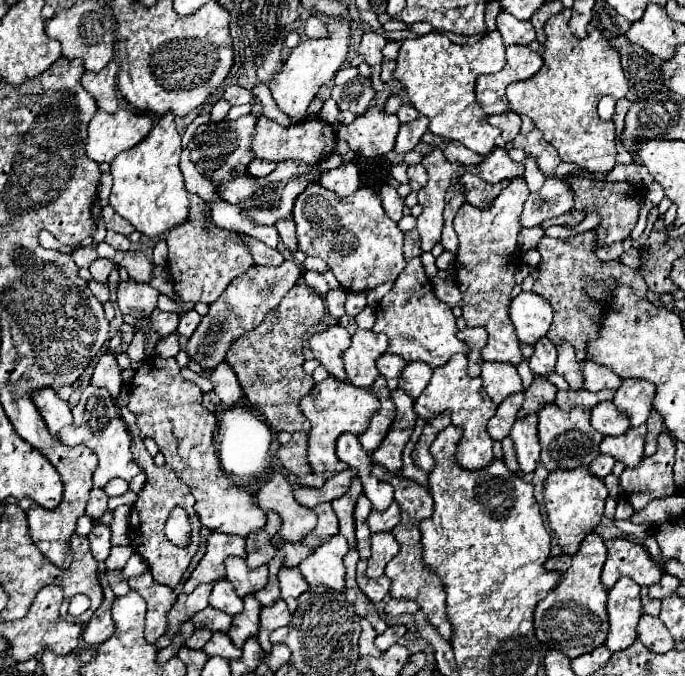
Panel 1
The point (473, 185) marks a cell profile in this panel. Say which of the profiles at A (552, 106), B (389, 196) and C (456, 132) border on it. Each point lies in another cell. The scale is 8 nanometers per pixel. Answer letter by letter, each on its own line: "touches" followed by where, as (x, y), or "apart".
A: apart
B: apart
C: apart

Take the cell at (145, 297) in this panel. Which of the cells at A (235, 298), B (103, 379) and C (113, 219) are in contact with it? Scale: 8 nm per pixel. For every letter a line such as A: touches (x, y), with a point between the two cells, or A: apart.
A: apart
B: apart
C: apart

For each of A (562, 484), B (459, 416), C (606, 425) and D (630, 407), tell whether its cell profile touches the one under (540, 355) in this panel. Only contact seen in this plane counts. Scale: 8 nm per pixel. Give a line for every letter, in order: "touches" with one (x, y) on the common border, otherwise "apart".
A: apart
B: apart
C: apart
D: apart

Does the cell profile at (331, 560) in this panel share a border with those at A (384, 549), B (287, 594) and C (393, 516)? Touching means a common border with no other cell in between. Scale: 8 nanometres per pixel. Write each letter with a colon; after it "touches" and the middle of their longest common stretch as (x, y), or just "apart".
A: apart
B: touches (303, 577)
C: apart

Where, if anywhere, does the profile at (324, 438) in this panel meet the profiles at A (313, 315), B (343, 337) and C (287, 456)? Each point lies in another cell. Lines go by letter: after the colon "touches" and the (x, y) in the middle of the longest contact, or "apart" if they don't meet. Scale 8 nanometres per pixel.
A: touches (302, 411)
B: touches (338, 379)
C: touches (307, 459)

